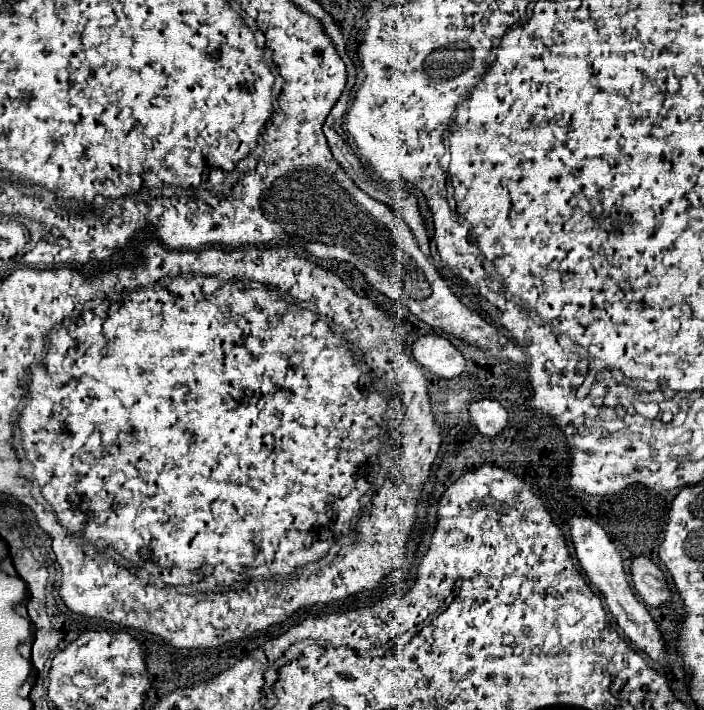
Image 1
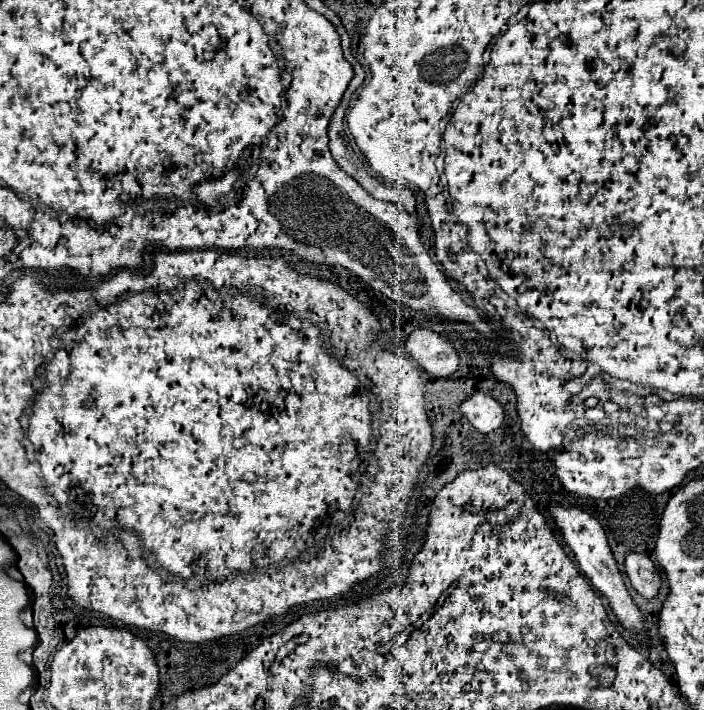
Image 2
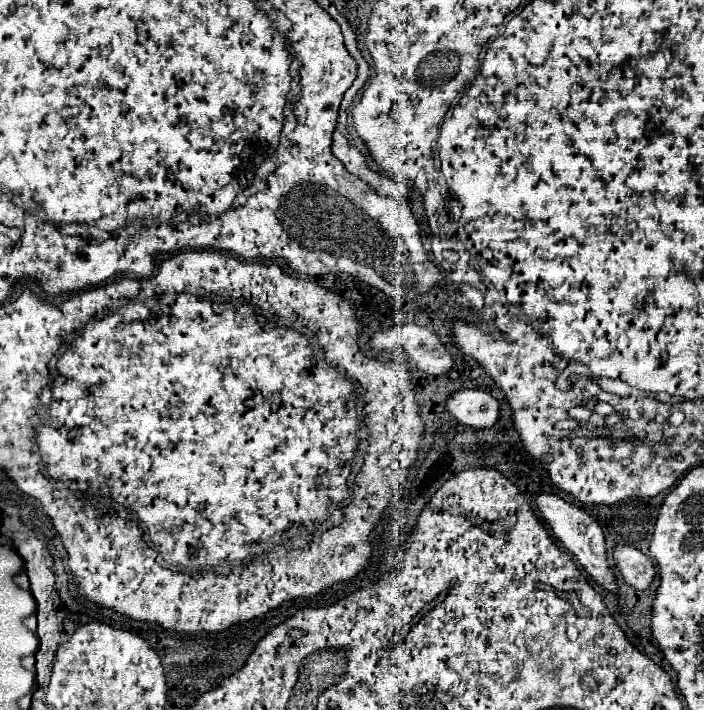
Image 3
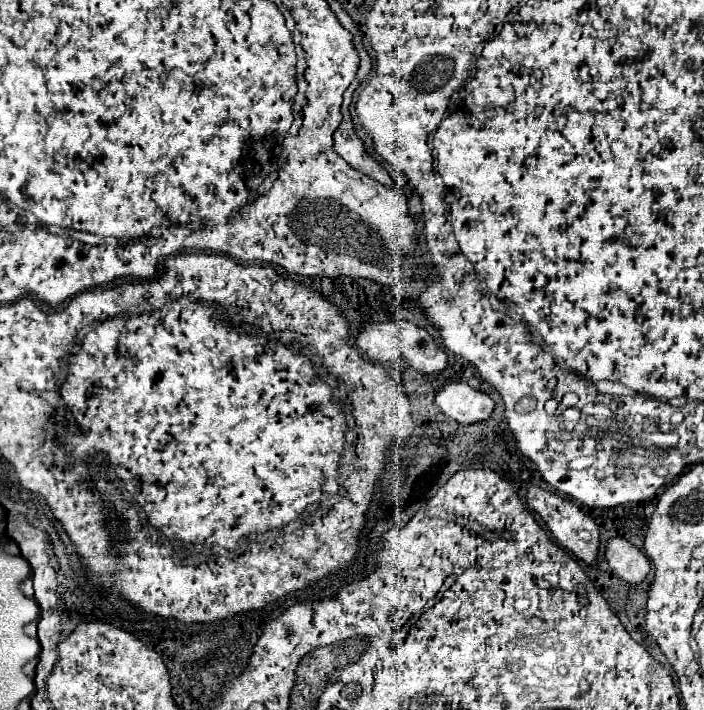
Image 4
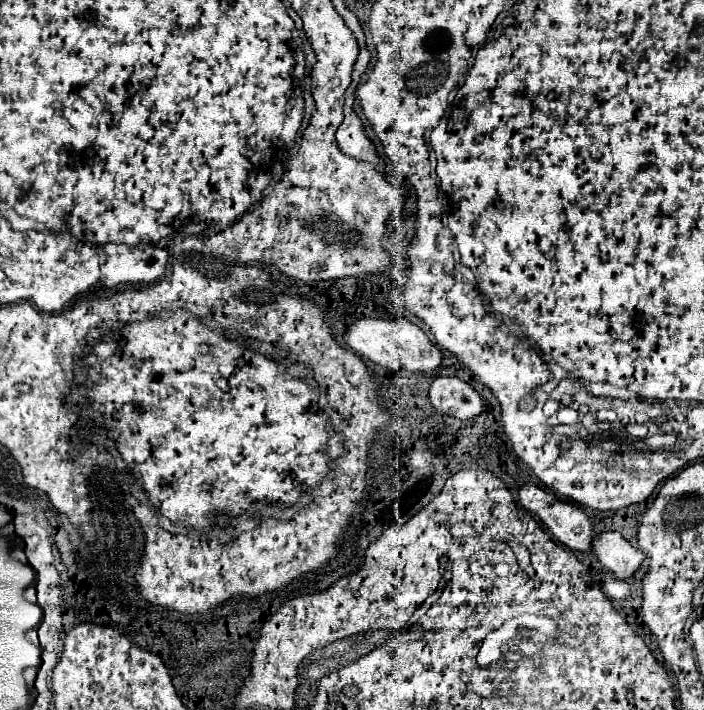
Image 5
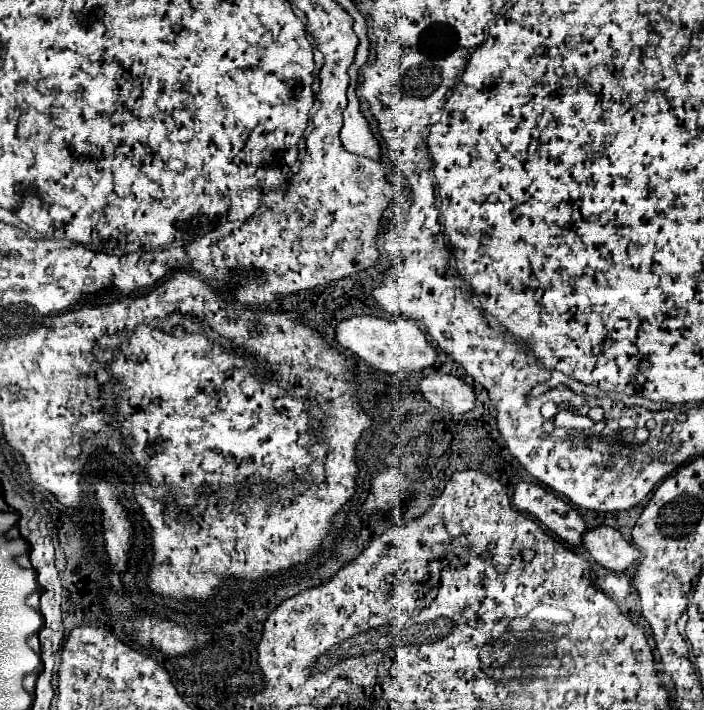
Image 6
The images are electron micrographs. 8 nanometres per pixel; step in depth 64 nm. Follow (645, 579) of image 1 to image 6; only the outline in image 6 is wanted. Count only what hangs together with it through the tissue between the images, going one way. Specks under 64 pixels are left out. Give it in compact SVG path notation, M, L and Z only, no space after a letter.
M610 526L586 530L582 536L582 546L598 564L614 572L624 572L640 556L638 550L632 544L628 544L616 528Z

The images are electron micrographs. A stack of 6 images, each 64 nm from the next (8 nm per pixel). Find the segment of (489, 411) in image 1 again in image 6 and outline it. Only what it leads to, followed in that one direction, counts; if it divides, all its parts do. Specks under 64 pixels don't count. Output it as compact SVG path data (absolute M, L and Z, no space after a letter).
M434 372L420 378L420 392L432 406L452 414L462 414L474 408L474 388L452 374Z

